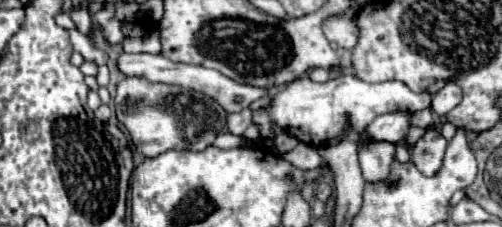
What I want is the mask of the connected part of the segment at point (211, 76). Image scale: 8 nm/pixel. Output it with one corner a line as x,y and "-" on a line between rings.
120,54
116,60
116,66
122,74
126,76
136,76
136,78
146,78
150,82
164,82
164,84
176,84
182,88
190,88
196,92
202,92
210,98
214,98
226,112
240,112
248,108
252,102
262,98
266,90
254,88
248,84
238,84
226,76
222,76
218,70
208,70
202,66
190,66
190,64
176,64
164,56
154,56
154,54

